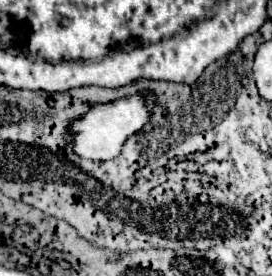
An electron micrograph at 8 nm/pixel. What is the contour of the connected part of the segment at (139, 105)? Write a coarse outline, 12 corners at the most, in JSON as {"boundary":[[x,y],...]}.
{"boundary":[[155,91],[95,103],[69,121],[79,157],[115,159],[157,105]]}

